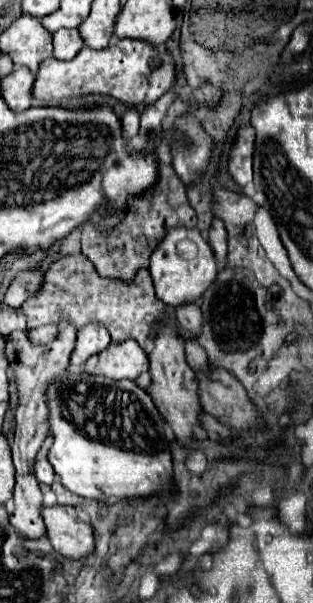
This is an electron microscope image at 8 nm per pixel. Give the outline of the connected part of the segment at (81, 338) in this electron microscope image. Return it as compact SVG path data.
M86 325L84 329L78 331L76 347L72 351L72 365L82 365L86 363L92 355L102 353L110 345L108 331L102 325Z

